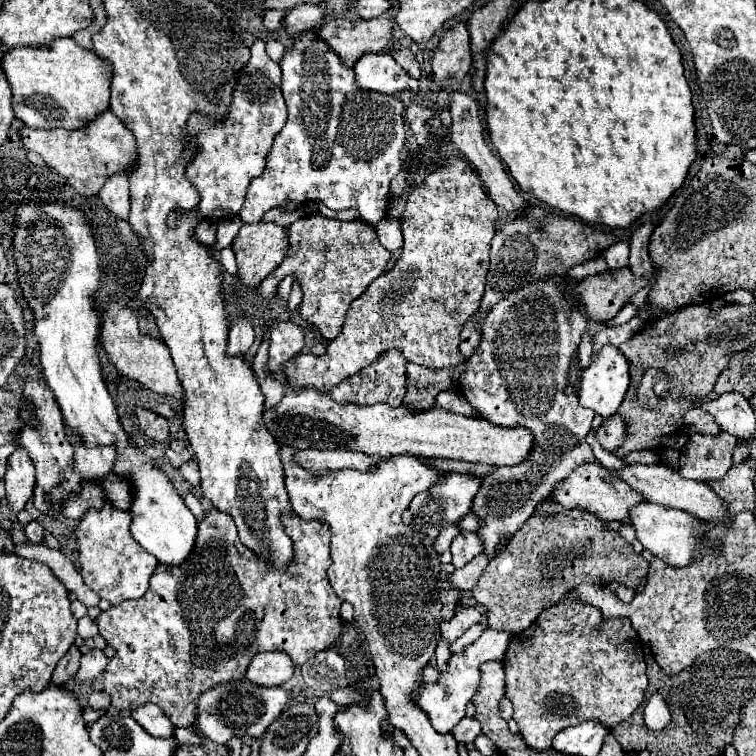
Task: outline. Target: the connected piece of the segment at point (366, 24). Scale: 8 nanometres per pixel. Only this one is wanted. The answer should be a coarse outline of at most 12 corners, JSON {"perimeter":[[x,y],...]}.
{"perimeter":[[398,4],[372,20],[336,18],[318,34],[348,68],[390,52]]}

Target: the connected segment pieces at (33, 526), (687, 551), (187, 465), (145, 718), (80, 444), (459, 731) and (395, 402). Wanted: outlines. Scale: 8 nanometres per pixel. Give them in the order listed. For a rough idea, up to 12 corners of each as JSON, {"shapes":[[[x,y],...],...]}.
{"shapes":[[[36,520],[24,528],[26,536],[36,544],[42,544],[42,524]],[[644,502],[630,510],[636,538],[674,568],[722,552],[712,524]],[[188,460],[178,468],[192,486],[200,486],[198,462]],[[154,704],[132,718],[152,736],[174,736],[174,724]],[[78,434],[74,472],[82,480],[102,480],[112,474],[116,446],[88,448]],[[462,718],[452,736],[460,744],[474,742],[480,734],[476,718]],[[386,350],[332,386],[338,402],[396,408],[406,394],[404,354]]]}

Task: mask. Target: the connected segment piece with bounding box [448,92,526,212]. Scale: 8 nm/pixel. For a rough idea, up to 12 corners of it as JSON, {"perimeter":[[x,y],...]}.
{"perimeter":[[450,92],[452,142],[504,210],[524,210],[502,162],[482,134],[480,110]]}

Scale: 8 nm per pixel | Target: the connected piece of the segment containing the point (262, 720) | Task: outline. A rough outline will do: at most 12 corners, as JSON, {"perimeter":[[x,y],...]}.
{"perimeter":[[246,678],[198,698],[194,726],[218,744],[260,736],[294,694]]}

